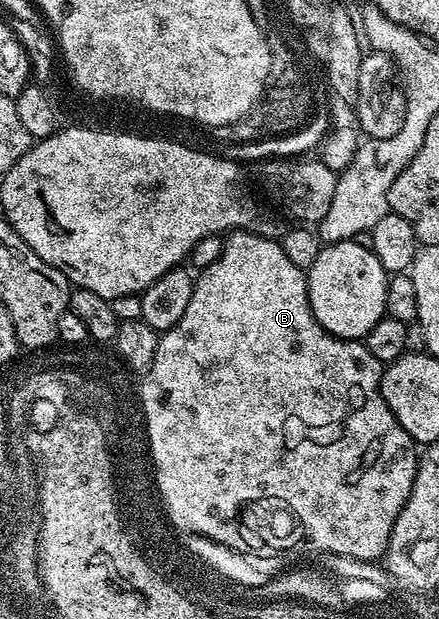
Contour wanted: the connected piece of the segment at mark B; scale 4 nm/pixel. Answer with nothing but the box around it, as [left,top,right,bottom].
[140,230,420,561]

